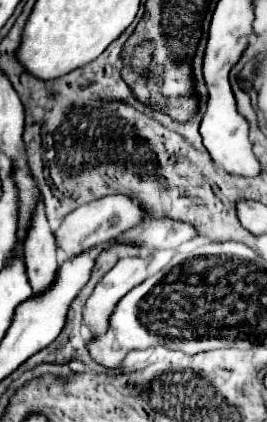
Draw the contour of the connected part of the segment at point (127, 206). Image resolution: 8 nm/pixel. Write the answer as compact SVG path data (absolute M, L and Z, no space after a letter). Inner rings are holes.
M106 195L100 197L88 205L78 207L72 211L56 231L58 237L58 249L62 255L72 257L74 253L82 253L82 249L90 249L90 245L102 245L102 241L110 241L110 237L118 237L118 233L124 233L126 229L132 229L142 219L146 219L148 209L142 201L128 195Z

